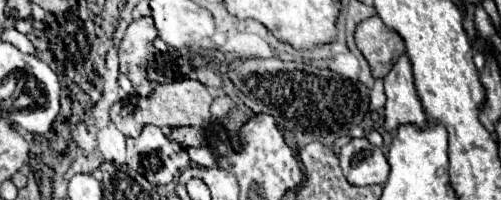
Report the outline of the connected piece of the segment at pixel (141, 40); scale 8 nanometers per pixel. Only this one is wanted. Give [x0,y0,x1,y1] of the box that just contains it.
[121,16,157,98]

